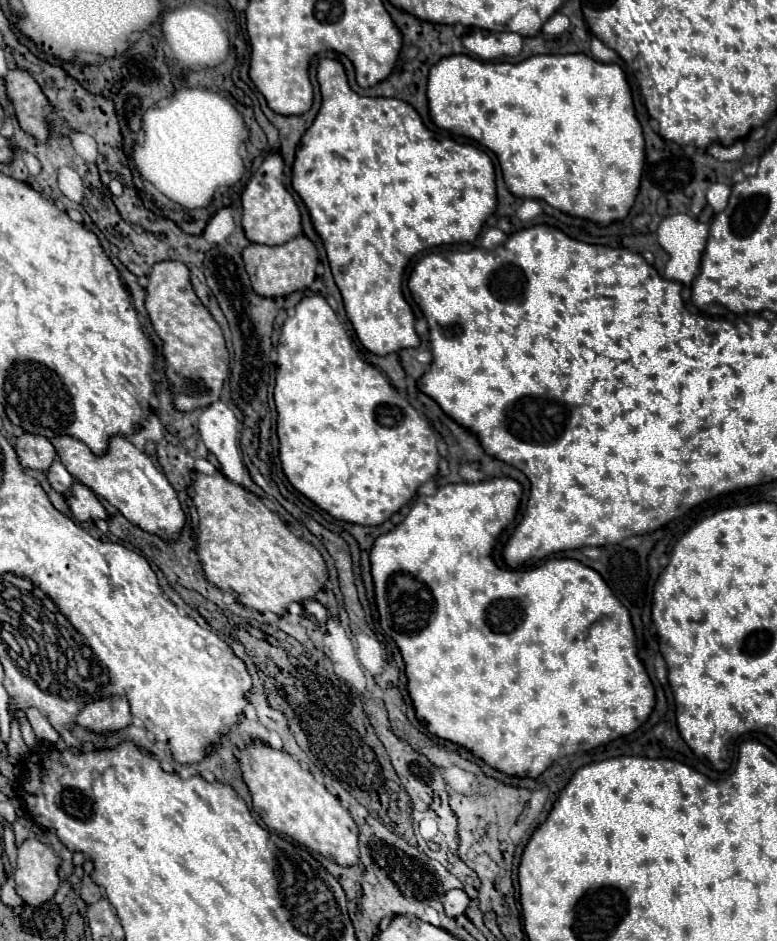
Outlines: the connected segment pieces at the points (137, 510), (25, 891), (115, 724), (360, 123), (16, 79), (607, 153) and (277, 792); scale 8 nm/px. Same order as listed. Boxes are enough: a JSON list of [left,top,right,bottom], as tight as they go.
[[51,435,185,541],[13,839,61,907],[77,695,131,733],[291,59,497,355],[5,71,49,143],[427,53,645,227],[237,741,357,867]]

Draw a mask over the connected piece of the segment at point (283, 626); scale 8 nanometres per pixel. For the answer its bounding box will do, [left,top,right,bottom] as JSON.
[276,609,311,648]

